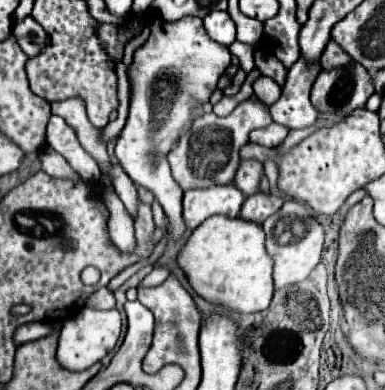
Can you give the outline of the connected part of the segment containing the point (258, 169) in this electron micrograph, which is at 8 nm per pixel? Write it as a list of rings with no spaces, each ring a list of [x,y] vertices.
[[[241,160],[233,184],[245,194],[251,196],[259,190],[259,180],[263,176],[263,164],[259,160]]]

